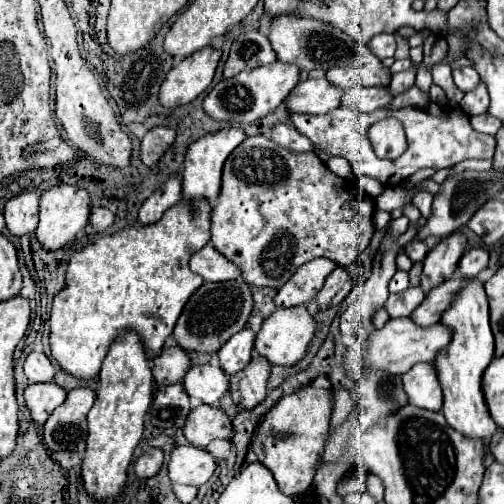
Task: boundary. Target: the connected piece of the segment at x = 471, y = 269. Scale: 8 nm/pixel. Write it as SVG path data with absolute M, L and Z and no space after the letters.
M476 246L464 252L464 256L458 262L458 274L464 278L474 278L478 276L480 270L488 266L488 250Z

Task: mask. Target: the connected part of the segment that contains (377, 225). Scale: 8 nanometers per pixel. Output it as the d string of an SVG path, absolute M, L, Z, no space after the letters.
M376 210L374 212L374 216L372 216L372 226L374 226L374 230L384 230L386 226L388 226L388 222L390 222L390 212L384 212L384 210Z

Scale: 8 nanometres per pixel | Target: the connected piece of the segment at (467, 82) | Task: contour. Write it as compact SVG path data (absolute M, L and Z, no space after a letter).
M456 68L452 74L454 74L456 86L458 86L462 92L474 90L474 88L480 84L480 76L478 76L476 70L472 70L472 68Z

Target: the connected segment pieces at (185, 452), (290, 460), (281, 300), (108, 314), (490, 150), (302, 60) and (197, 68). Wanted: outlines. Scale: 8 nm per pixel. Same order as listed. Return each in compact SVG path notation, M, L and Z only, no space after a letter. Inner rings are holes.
M176 446L170 454L168 476L176 484L202 486L214 474L216 462L204 448L196 446Z
M304 386L298 392L284 396L264 418L252 440L252 450L258 460L274 474L282 494L294 498L312 488L316 468L320 466L324 444L328 438L332 414L332 390Z
M316 258L312 262L306 262L292 274L292 278L278 290L274 296L274 304L278 308L288 308L288 306L302 306L308 304L314 294L324 286L328 274L336 268L334 262L328 262L326 258Z
M200 198L200 202L180 200L170 206L158 222L122 228L72 254L66 272L66 286L54 296L50 316L50 348L64 370L78 378L96 378L110 344L118 334L126 334L128 330L138 332L152 356L160 354L184 304L204 284L204 280L190 270L188 262L196 250L210 242L210 212L210 202L204 202L204 198Z
M340 106L336 110L330 110L328 114L318 114L318 116L312 116L312 114L288 114L290 116L290 122L296 126L296 130L300 134L304 134L314 146L330 152L332 156L342 156L350 162L352 170L356 172L356 176L368 176L368 178L374 178L378 180L380 184L384 186L396 186L400 184L402 180L406 180L408 176L412 176L418 168L448 168L448 166L454 166L462 160L468 160L468 158L486 158L490 160L492 154L494 154L494 148L496 148L496 140L494 136L488 136L488 134L480 134L476 132L468 120L448 112L448 118L442 120L442 118L436 118L432 114L428 114L426 110L420 110L420 108L404 108L404 110L374 110L370 114L362 114L362 112L354 112L354 110L348 110L346 106ZM384 116L394 116L398 118L402 124L404 124L404 130L406 130L406 136L408 136L408 150L404 152L404 156L396 158L396 160L382 160L374 154L372 146L368 144L368 128L376 122L376 120L382 120Z
M282 14L282 18L272 18L268 26L268 40L278 54L278 60L292 62L300 70L314 70L314 68L334 68L334 66L356 66L360 70L360 84L364 86L388 86L390 72L382 66L382 62L368 50L368 46L362 46L354 42L348 34L342 30L336 30L334 26L328 26L326 22L316 22L314 18L302 18L294 14Z
M208 46L204 50L196 50L196 54L190 54L182 62L178 62L166 74L166 80L160 88L162 106L184 106L192 102L198 94L202 94L214 78L220 56L222 50Z

